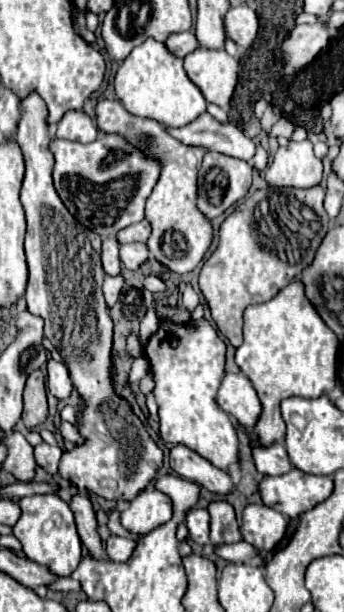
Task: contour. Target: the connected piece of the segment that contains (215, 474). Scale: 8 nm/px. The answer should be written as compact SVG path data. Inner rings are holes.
M174 445L170 449L170 467L180 477L192 479L220 497L232 493L234 489L234 483L226 471L214 467L210 461L202 459L196 451L188 449L186 445Z

